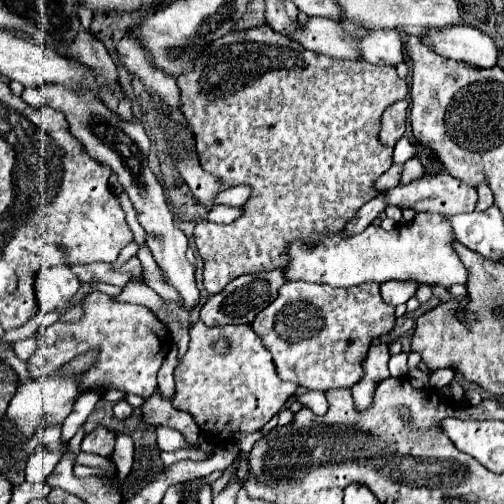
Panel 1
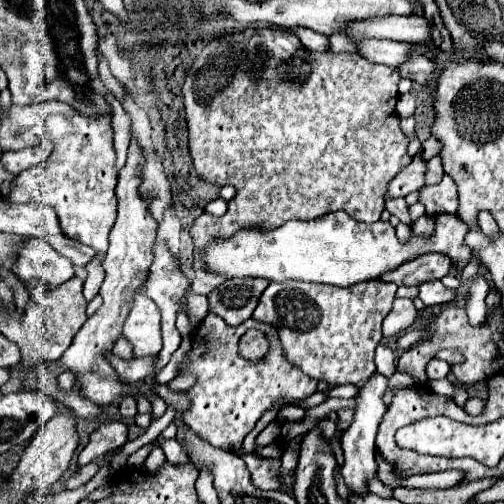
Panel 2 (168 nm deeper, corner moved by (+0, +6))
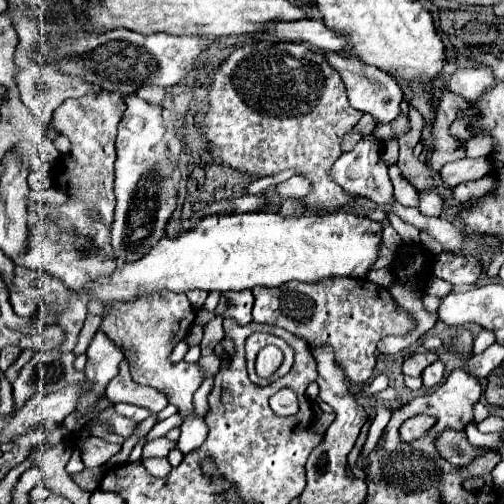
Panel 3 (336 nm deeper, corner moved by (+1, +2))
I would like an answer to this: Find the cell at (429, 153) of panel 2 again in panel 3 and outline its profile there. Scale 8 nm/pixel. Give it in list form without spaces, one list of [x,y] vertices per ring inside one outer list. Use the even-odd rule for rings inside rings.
[[[479,134],[479,138],[469,138],[467,142],[463,142],[461,146],[466,150],[466,158],[479,158],[479,156],[487,156],[491,154],[491,138]]]

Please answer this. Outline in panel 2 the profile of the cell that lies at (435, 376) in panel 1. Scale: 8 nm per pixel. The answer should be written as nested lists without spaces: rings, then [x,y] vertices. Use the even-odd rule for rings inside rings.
[[[432,358],[432,360],[426,364],[426,376],[428,376],[428,380],[446,378],[448,372],[450,372],[448,362],[444,362],[444,360],[440,360],[440,358]]]

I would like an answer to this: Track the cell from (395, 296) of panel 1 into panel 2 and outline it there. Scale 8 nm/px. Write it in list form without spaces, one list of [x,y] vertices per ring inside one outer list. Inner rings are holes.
[[[422,254],[412,262],[404,262],[396,270],[382,274],[380,280],[394,282],[396,286],[418,286],[428,280],[440,280],[454,270],[454,262],[446,254]]]

